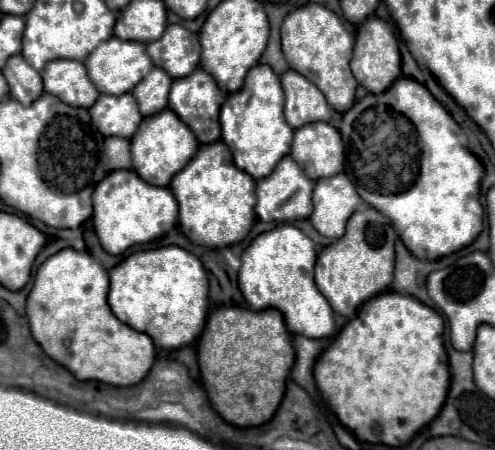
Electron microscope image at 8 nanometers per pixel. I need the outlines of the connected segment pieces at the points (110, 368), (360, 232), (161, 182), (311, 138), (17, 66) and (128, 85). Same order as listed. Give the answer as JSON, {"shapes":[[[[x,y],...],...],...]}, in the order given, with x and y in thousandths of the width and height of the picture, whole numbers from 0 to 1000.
{"shapes":[[[[127,551],[75,600],[55,662],[55,707],[87,782],[160,844],[200,844],[228,858],[269,858],[293,840],[309,800],[309,756],[236,711],[216,676],[216,600],[180,564]]],[[[729,462],[701,493],[697,524],[677,533],[661,551],[653,551],[653,560],[644,564],[640,587],[636,587],[636,631],[640,631],[644,649],[665,667],[669,684],[681,698],[709,707],[733,671],[741,671],[758,653],[774,649],[778,640],[786,640],[786,631],[794,622],[794,582],[798,582],[798,551],[794,547],[798,547],[798,511],[786,502],[786,489],[770,471],[762,471],[758,462]]],[[[333,240],[329,249],[317,249],[313,258],[297,258],[289,276],[281,280],[277,298],[265,307],[265,342],[269,342],[269,378],[301,409],[313,413],[341,413],[345,396],[378,369],[386,347],[394,342],[402,316],[394,298],[345,249]]],[[[636,271],[600,284],[592,302],[588,351],[628,400],[689,382],[697,342],[685,289],[661,271]]],[[[30,120],[14,133],[6,151],[6,169],[14,173],[22,213],[51,236],[71,227],[87,209],[83,164],[71,151],[63,151],[42,120]]],[[[228,80],[224,89],[200,98],[176,124],[172,151],[176,151],[176,164],[184,169],[184,182],[192,187],[192,196],[204,209],[240,213],[248,204],[265,204],[273,196],[273,187],[281,178],[289,178],[289,169],[297,169],[297,160],[305,160],[309,142],[305,142],[305,129],[293,120],[293,98],[277,91],[248,91]]]]}

